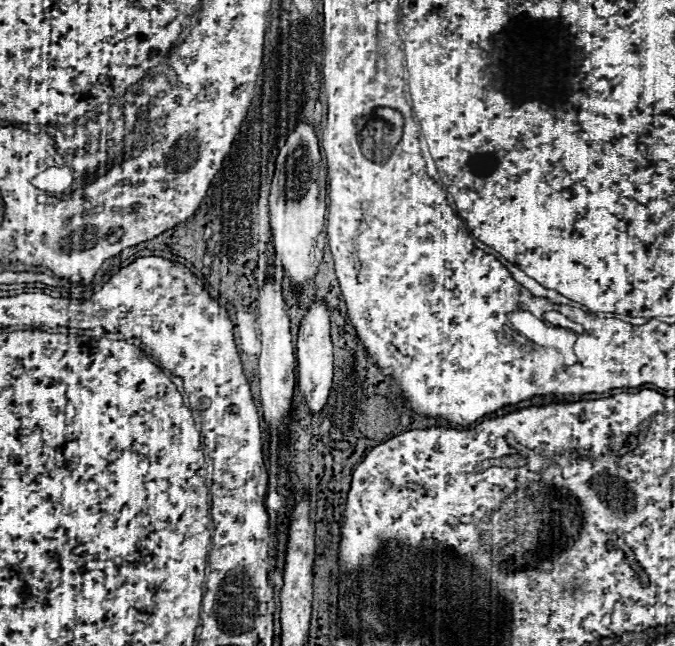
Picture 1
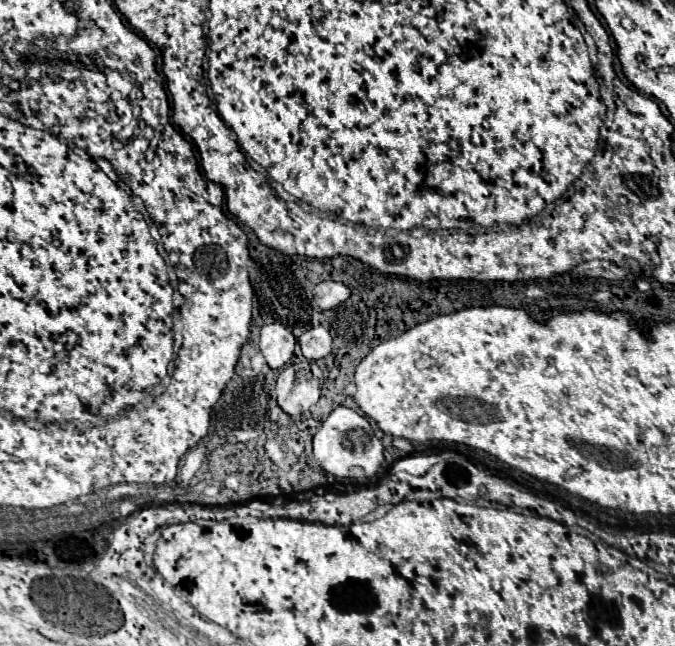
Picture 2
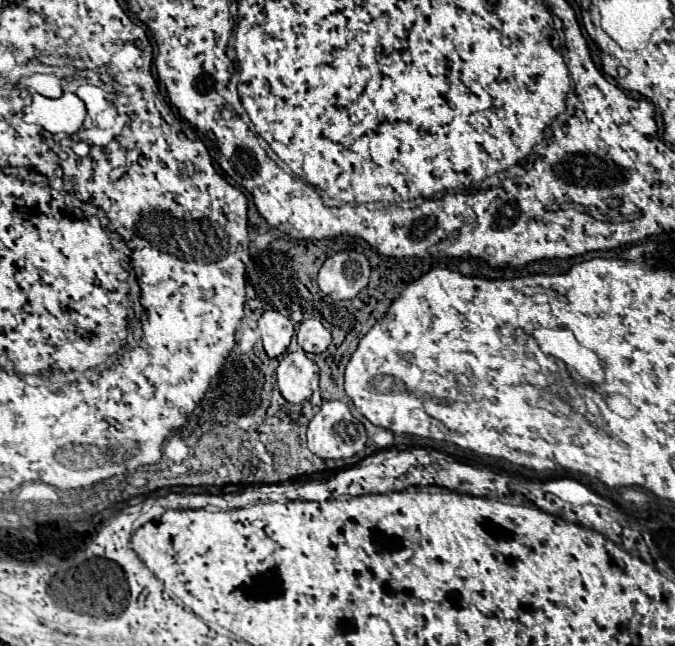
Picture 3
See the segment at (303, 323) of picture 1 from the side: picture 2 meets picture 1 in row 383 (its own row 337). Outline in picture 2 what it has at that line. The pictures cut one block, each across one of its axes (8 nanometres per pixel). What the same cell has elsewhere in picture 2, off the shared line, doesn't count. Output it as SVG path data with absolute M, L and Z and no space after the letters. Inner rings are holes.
M312 326L310 330L306 330L300 338L300 348L302 348L302 354L308 358L308 360L320 360L324 356L330 354L332 350L332 336L330 332L324 328L324 326Z

